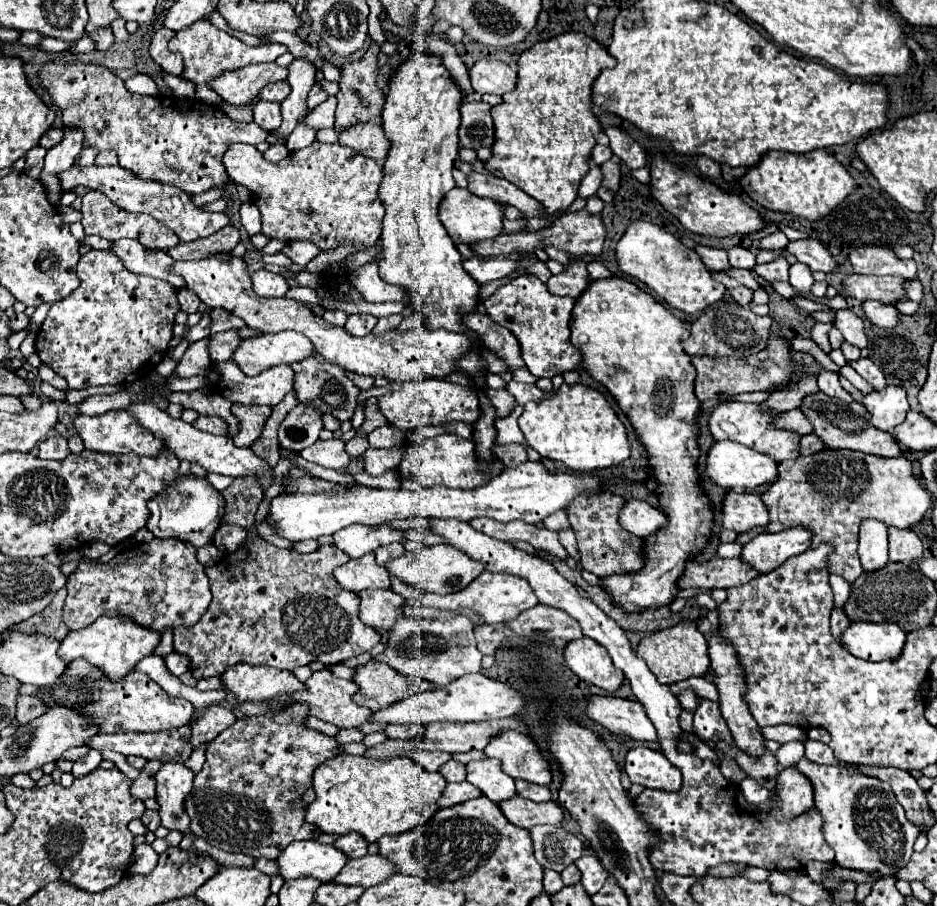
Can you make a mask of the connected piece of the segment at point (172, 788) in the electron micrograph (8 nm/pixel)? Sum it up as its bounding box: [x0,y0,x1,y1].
[156,762,194,832]

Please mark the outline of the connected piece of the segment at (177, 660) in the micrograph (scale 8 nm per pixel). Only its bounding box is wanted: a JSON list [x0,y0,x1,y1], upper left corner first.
[166,652,190,676]

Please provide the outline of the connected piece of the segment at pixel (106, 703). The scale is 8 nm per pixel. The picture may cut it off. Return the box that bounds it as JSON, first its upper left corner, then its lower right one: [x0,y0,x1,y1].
[54,660,194,732]

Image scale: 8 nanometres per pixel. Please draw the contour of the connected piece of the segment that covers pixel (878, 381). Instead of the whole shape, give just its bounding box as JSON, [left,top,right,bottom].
[850,358,886,390]

